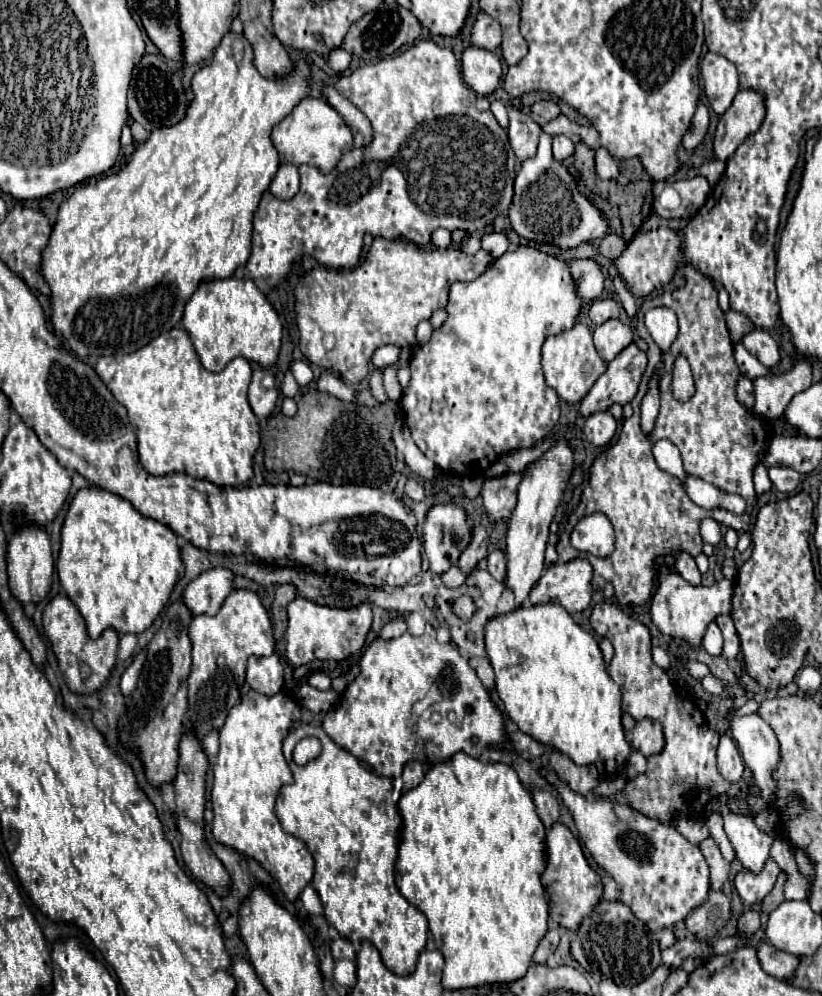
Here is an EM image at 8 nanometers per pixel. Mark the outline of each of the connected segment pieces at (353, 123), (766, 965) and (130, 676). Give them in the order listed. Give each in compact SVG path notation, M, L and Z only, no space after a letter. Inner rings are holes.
M325 86L323 96L329 100L329 104L333 108L339 110L339 114L353 128L353 132L355 132L355 146L361 148L361 146L371 144L371 140L373 140L373 128L371 128L369 118L361 110L357 110L349 100L345 100L341 94L337 94L337 90L333 86Z
M765 940L757 946L757 958L759 958L761 968L767 974L781 978L781 980L789 980L789 974L795 972L797 962L799 962L797 956L787 954L783 950L777 950L773 944L769 944Z
M139 652L135 656L135 660L131 662L131 666L123 672L123 676L121 676L121 692L125 696L129 696L135 690L139 674L141 674L141 668L143 668L143 662L145 662L145 652Z

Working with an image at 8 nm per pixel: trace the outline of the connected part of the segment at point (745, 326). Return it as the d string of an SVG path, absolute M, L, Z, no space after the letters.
M735 310L725 312L725 320L727 320L727 328L729 328L729 334L731 334L733 342L739 342L747 332L751 332L755 328L753 322L745 314L735 312Z

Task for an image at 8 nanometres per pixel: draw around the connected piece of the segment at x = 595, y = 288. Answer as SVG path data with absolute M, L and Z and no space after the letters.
M593 258L585 260L573 260L571 262L571 274L577 280L579 294L585 302L591 302L601 296L603 292L603 270L601 264Z

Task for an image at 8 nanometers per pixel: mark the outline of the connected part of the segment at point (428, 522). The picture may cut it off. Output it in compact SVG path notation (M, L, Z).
M435 504L423 522L423 548L435 574L443 574L457 564L463 546L471 542L473 530L461 506Z

